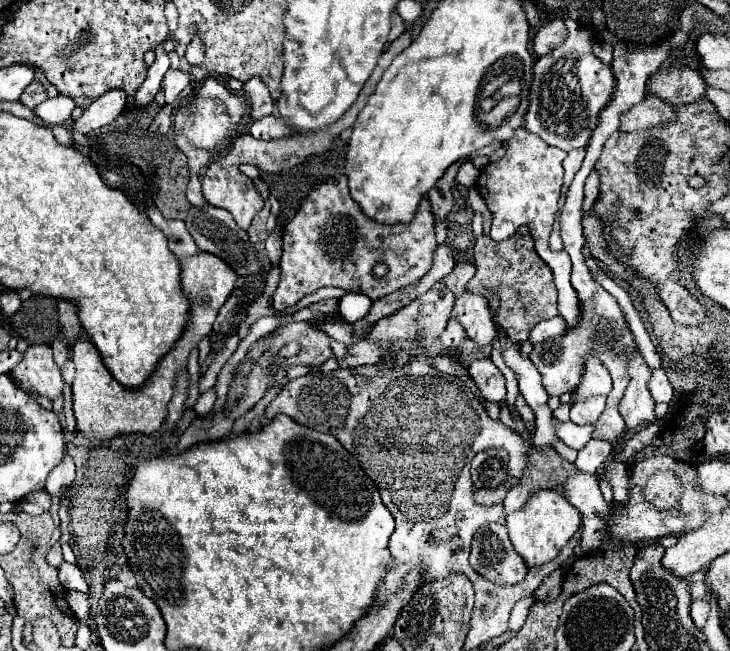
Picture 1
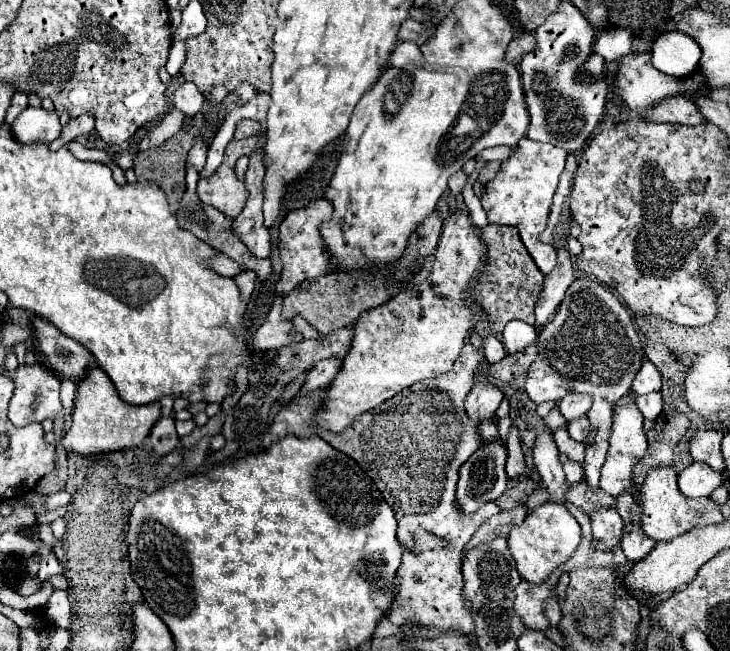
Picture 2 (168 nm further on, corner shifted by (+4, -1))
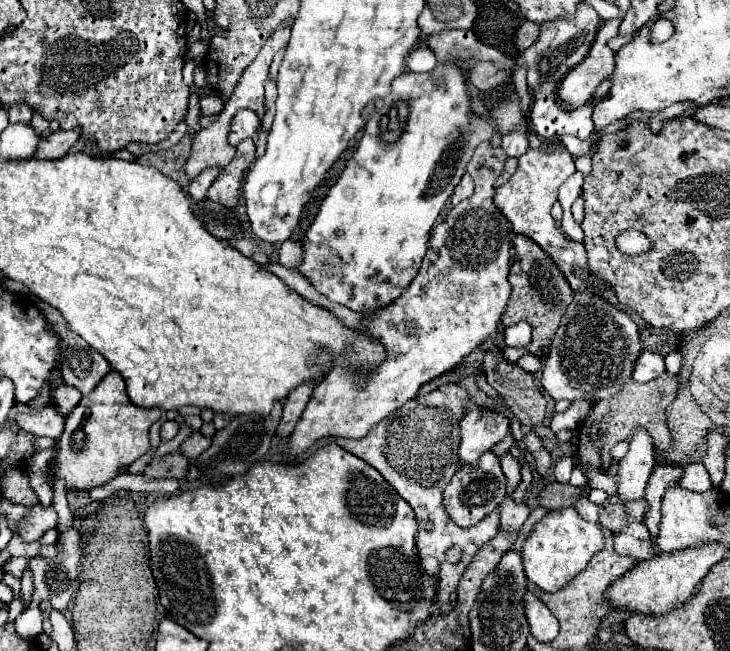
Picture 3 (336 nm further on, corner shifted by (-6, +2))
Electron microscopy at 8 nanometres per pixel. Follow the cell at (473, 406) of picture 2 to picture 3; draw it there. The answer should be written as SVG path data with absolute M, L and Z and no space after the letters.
M476 406L462 418L462 442L460 442L460 462L474 464L482 452L490 450L494 444L502 442L508 432L510 420L490 406Z

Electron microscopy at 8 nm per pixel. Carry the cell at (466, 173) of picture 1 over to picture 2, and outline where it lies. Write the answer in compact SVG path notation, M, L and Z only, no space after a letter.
M458 171L456 175L452 175L452 179L448 181L448 189L454 193L454 195L460 195L462 193L462 187L466 185L468 177L464 175L464 171Z

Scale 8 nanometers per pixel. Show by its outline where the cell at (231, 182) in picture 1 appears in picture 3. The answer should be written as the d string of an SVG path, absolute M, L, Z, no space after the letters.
M246 138L236 146L236 156L232 158L232 162L228 166L224 166L220 176L210 186L208 198L212 202L218 202L228 208L238 206L242 180L244 180L246 172L250 170L252 162L254 162L254 140Z

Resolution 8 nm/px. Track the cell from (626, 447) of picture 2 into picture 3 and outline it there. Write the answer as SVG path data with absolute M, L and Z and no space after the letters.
M634 430L628 454L616 462L618 496L624 502L644 498L644 488L654 466L654 442L650 434L646 430Z

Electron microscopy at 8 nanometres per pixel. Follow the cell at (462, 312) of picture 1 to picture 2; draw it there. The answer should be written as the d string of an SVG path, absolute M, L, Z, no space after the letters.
M490 335L490 337L484 337L484 355L490 363L500 363L508 353L506 353L502 341L498 341L498 337Z

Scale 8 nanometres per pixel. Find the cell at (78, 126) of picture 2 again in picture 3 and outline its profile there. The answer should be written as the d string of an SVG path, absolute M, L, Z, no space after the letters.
M70 128L70 130L58 130L50 136L46 136L38 150L36 150L36 158L44 158L44 160L52 160L52 158L62 158L70 148L72 144L80 138L82 134L82 128Z

